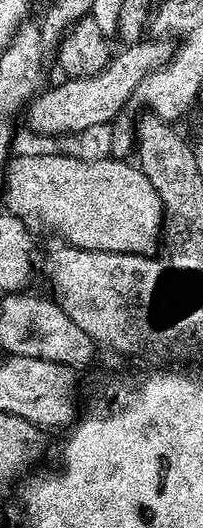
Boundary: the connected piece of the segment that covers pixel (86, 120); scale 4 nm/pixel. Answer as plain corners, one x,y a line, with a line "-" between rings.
145,38
119,50
98,74
64,78
61,84
36,92
26,105
29,130
40,136
60,136
63,132
88,132
99,124
111,125
128,108
142,78
168,62
174,44
168,38

